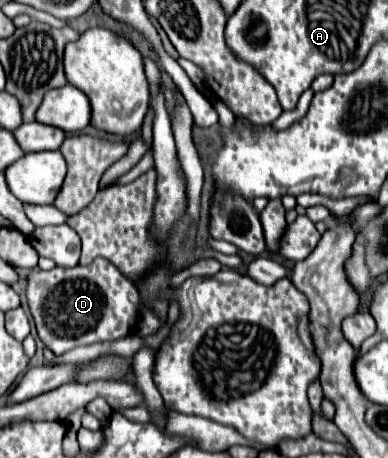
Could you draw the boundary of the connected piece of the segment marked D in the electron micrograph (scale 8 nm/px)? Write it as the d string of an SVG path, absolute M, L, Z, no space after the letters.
M96 258L88 266L74 266L74 268L52 268L48 272L34 270L28 278L28 306L34 316L38 336L40 340L56 354L62 356L64 352L76 348L76 346L86 346L94 342L112 342L120 340L124 336L130 336L136 332L136 322L138 322L138 310L140 310L140 292L136 284L124 276L110 260L106 258Z

